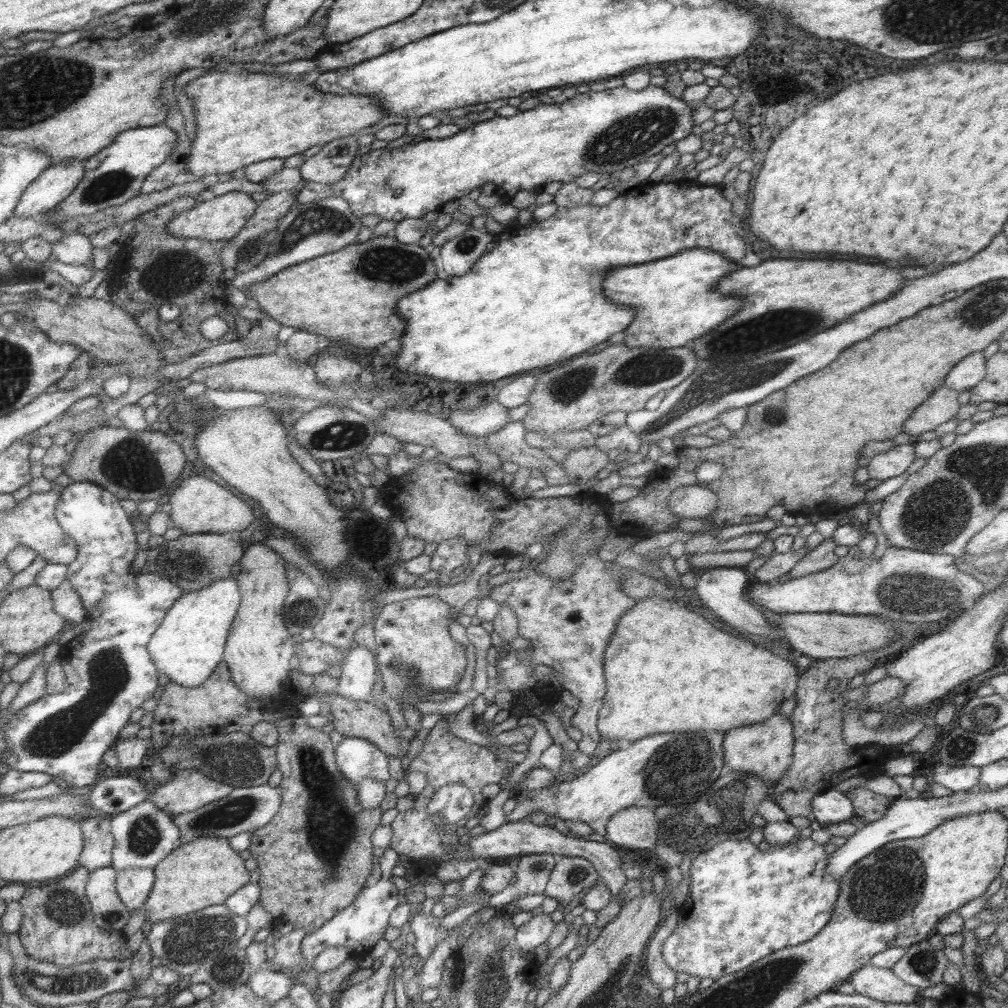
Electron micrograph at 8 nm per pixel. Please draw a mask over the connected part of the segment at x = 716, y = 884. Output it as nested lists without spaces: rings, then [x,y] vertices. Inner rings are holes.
[[[797,838],[794,842],[788,843],[781,847],[770,847],[766,851],[759,851],[756,844],[751,843],[748,839],[743,840],[727,840],[719,842],[712,846],[709,850],[699,853],[691,861],[690,869],[687,873],[690,875],[690,885],[688,897],[676,908],[678,912],[678,919],[675,928],[671,934],[664,940],[661,954],[665,965],[673,972],[685,973],[689,977],[698,977],[699,979],[708,978],[715,980],[722,978],[727,974],[732,974],[741,971],[743,968],[753,965],[759,958],[763,958],[773,951],[788,947],[797,946],[802,942],[808,941],[818,933],[818,930],[823,928],[825,922],[828,921],[832,908],[837,898],[838,880],[826,872],[826,860],[828,855],[822,846],[813,845],[812,841],[808,839]]]

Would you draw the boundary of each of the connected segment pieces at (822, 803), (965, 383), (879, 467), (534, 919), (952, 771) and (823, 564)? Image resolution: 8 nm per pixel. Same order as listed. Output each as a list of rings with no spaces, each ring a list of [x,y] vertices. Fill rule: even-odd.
[[[825,790],[817,793],[810,802],[814,822],[820,826],[843,823],[854,819],[852,802],[844,792]]]
[[[973,352],[953,365],[953,368],[944,377],[943,387],[949,387],[958,393],[973,388],[986,373],[986,359],[983,352]]]
[[[913,441],[872,456],[866,464],[869,478],[885,480],[903,474],[916,458]]]
[[[547,914],[532,916],[527,923],[519,926],[515,933],[516,949],[523,952],[531,952],[539,944],[543,944],[549,938],[554,929],[554,923]]]
[[[939,764],[932,775],[932,782],[949,788],[953,793],[969,791],[979,782],[979,770],[975,766],[948,766]]]
[[[824,538],[813,550],[805,553],[788,572],[789,578],[799,578],[801,575],[825,570],[837,562],[837,555],[833,553],[835,541]]]

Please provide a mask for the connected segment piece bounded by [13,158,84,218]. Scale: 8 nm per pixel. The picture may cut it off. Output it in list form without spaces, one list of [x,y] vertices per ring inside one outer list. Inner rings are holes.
[[[68,158],[53,162],[20,192],[13,217],[31,218],[50,212],[65,200],[84,173],[84,160]]]

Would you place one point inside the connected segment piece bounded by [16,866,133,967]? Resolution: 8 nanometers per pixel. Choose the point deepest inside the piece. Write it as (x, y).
(56, 927)

